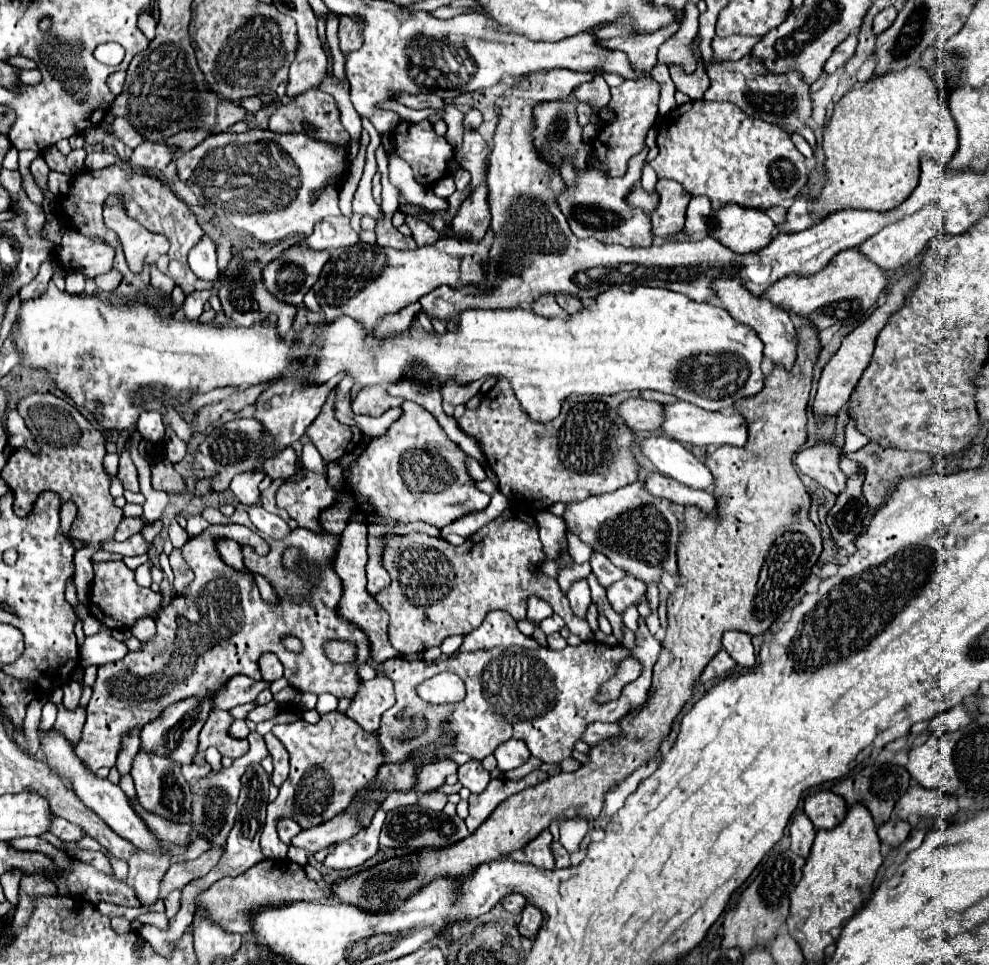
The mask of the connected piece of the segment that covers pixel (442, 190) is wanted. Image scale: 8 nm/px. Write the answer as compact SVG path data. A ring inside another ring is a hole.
M443 176L441 180L437 180L431 190L439 196L439 198L449 198L453 192L455 192L455 182L451 176Z

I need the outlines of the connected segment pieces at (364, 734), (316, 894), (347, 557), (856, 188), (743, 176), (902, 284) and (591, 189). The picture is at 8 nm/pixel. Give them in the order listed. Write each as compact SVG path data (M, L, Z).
M341 712L323 716L317 724L297 720L273 728L291 758L289 778L279 788L279 796L267 806L267 822L261 834L261 850L265 858L281 858L283 842L277 838L277 822L281 818L295 820L301 828L313 828L347 810L353 798L361 796L383 764L383 750L377 732L363 730L355 720Z
M281 858L281 860L263 860L235 878L227 876L223 880L215 882L211 886L211 894L200 894L199 900L203 906L195 904L195 914L213 920L225 932L247 934L247 932L251 932L249 930L251 928L251 922L249 922L251 910L255 910L259 906L287 904L287 902L297 902L297 900L327 902L327 892L323 892L317 882L309 880L299 864L291 862L289 858Z
M359 513L353 514L353 518L348 522L342 536L342 546L339 548L339 554L333 562L335 566L335 574L341 578L343 584L343 592L341 592L341 600L337 604L337 614L345 620L349 620L351 624L355 624L369 640L369 650L371 650L371 660L377 663L384 662L390 658L399 657L399 653L391 646L388 639L389 616L383 610L379 610L379 604L367 594L365 590L365 564L367 564L367 537L368 529L366 523L357 520Z
M911 64L905 70L889 72L867 80L861 88L849 90L835 106L835 114L825 128L823 150L825 150L825 168L829 172L829 182L821 190L821 196L815 198L811 210L817 220L823 216L843 210L843 208L861 208L861 210L891 210L899 206L917 184L919 166L923 156L931 156L941 166L947 166L953 154L957 152L957 124L947 110L947 100L939 96L939 84L933 78L931 70L925 70L919 64Z
M697 100L673 108L661 120L657 146L659 156L649 162L657 176L677 180L693 196L707 196L713 210L727 204L767 210L791 202L811 172L785 130L747 116L731 102Z
M913 270L909 274L905 274L897 284L893 284L893 288L889 290L885 302L881 306L877 306L877 310L861 324L857 326L841 344L841 348L837 350L837 354L825 364L823 368L823 374L821 374L821 380L819 380L819 390L817 390L817 396L815 396L815 402L813 402L813 412L815 412L815 420L817 420L817 426L823 426L823 422L827 418L833 418L849 400L851 392L855 390L863 370L869 366L871 358L873 358L873 348L875 348L875 338L877 334L881 332L881 328L885 326L889 314L893 314L897 310L897 306L901 306L905 302L905 296L907 292L915 286L919 278L919 270Z
M645 144L643 152L631 158L629 170L621 178L603 176L597 170L583 170L577 174L577 186L567 188L565 194L557 198L563 214L569 218L569 226L577 238L597 238L605 244L623 244L623 246L651 246L653 244L653 226L647 214L641 208L629 206L625 200L631 194L631 188L641 182L641 168L645 164L649 148Z

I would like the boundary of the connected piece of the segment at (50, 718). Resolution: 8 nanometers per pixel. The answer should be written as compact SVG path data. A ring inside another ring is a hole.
M47 700L45 706L43 706L43 716L41 716L39 728L41 730L51 730L53 724L55 724L55 718L57 718L57 706L51 700Z

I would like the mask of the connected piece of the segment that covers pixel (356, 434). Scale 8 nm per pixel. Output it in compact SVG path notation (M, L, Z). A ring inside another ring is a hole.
M335 390L329 394L327 402L323 404L321 414L313 420L313 424L307 428L307 436L313 440L317 450L325 460L335 460L337 456L343 456L347 452L343 450L355 450L363 442L363 434L357 426L341 424L335 418Z

